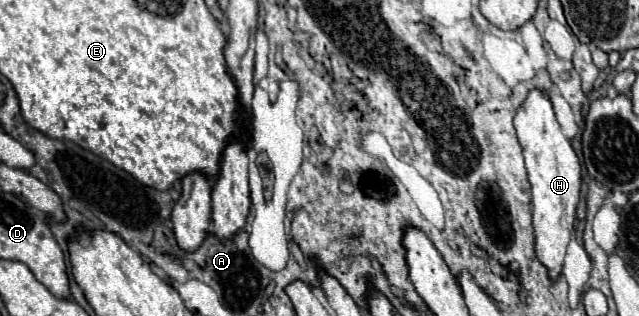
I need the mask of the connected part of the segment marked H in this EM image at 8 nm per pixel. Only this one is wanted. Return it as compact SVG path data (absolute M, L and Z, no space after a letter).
M532 89L514 117L518 141L524 151L526 169L532 185L532 215L536 233L536 255L548 267L550 277L556 277L564 265L566 245L576 221L576 207L580 197L580 163L564 137L556 119L550 97L542 89Z

